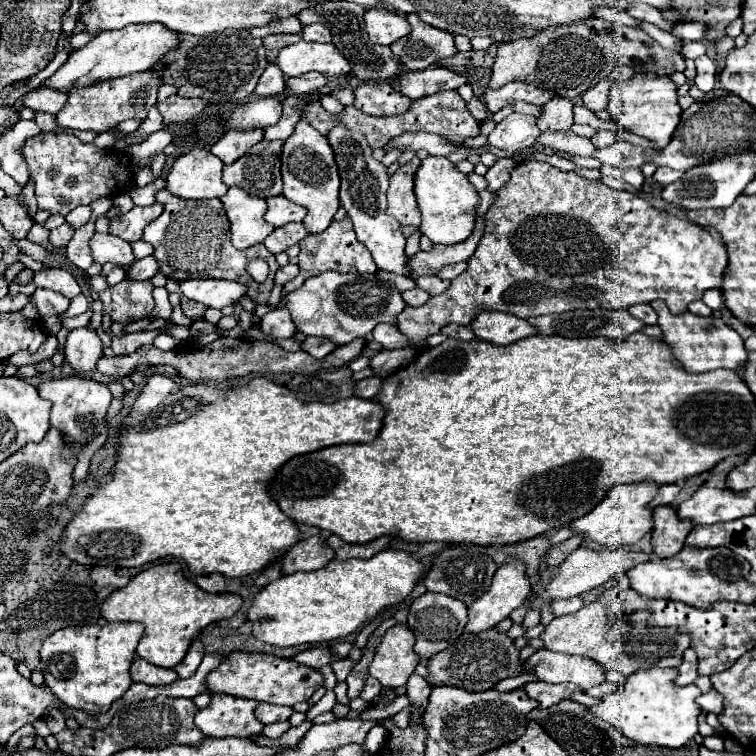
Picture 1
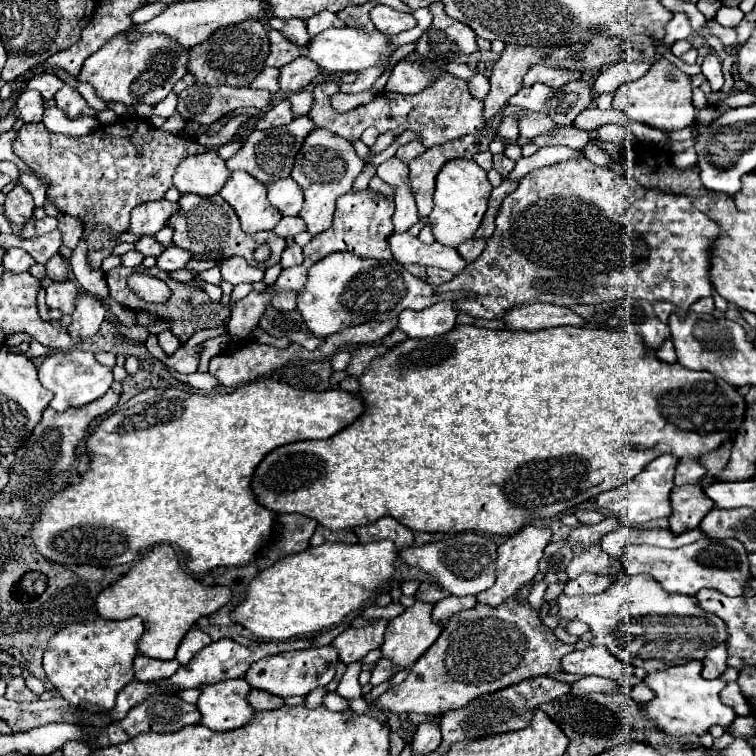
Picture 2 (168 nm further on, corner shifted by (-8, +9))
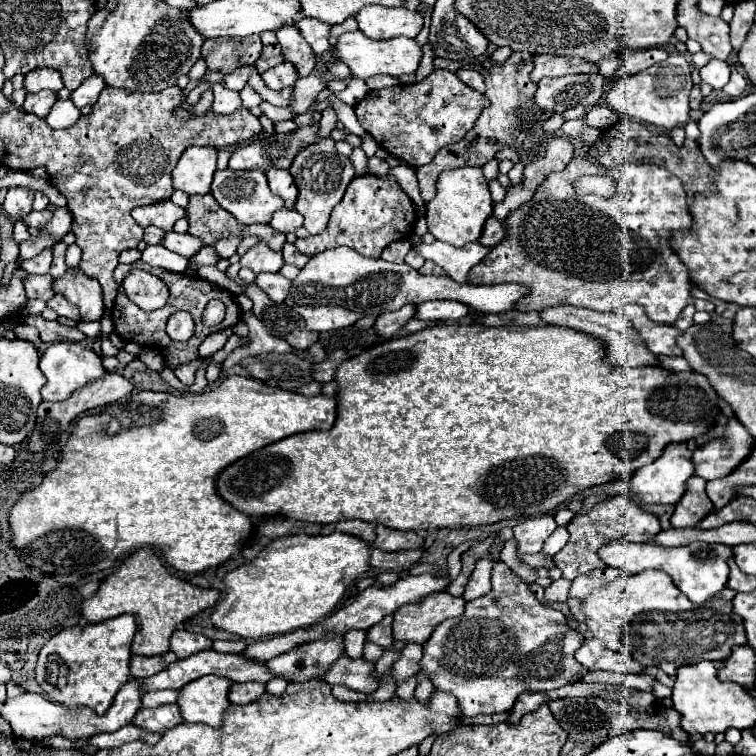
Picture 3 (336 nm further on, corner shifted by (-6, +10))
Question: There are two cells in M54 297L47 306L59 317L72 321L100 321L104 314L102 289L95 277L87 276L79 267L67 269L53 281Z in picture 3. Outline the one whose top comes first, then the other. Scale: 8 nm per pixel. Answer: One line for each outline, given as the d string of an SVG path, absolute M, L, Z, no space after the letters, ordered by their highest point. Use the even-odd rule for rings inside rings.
M79 267L67 269L60 277L54 278L53 291L78 307L82 322L100 321L102 318L104 307L101 286L95 277L87 276Z
M54 294L54 297L47 302L47 306L53 311L56 311L59 317L68 317L68 319L72 319L72 321L80 321L80 312L76 305L70 303L70 301L66 300L66 297L60 294Z

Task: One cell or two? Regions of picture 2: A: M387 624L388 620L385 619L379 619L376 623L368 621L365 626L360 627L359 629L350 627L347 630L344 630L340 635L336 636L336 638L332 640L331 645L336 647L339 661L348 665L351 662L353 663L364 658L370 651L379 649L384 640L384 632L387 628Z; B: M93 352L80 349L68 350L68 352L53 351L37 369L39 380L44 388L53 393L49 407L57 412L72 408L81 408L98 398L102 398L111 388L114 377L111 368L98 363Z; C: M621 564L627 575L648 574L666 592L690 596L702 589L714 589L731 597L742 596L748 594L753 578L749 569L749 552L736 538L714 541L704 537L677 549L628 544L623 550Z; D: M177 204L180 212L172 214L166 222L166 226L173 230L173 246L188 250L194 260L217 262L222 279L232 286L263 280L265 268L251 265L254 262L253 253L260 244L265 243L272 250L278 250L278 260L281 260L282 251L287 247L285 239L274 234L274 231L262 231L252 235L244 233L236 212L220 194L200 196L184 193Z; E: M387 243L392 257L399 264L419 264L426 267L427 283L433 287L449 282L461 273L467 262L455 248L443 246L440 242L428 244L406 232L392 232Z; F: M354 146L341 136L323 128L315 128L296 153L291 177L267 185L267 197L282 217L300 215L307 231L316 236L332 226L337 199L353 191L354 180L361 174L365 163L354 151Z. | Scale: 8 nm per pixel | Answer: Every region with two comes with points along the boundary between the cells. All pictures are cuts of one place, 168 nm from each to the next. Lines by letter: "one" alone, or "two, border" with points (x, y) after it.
A: one
B: one
C: one
D: two, border (217, 262), (220, 259), (238, 255), (250, 265)
E: two, border (426, 267), (440, 267), (454, 274)
F: two, border (291, 176), (291, 179), (301, 189), (302, 193), (303, 207), (299, 211), (300, 214)

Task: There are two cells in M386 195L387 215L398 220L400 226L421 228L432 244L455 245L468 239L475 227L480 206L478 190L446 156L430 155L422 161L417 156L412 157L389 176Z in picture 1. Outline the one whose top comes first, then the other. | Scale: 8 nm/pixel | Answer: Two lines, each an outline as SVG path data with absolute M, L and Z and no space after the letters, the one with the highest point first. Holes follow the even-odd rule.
M430 155L421 161L414 181L414 193L421 213L421 232L432 244L460 244L470 237L480 206L478 190L468 176L446 156Z
M414 156L389 176L386 212L398 220L400 226L421 228L421 213L414 193L415 176L420 164L421 160Z

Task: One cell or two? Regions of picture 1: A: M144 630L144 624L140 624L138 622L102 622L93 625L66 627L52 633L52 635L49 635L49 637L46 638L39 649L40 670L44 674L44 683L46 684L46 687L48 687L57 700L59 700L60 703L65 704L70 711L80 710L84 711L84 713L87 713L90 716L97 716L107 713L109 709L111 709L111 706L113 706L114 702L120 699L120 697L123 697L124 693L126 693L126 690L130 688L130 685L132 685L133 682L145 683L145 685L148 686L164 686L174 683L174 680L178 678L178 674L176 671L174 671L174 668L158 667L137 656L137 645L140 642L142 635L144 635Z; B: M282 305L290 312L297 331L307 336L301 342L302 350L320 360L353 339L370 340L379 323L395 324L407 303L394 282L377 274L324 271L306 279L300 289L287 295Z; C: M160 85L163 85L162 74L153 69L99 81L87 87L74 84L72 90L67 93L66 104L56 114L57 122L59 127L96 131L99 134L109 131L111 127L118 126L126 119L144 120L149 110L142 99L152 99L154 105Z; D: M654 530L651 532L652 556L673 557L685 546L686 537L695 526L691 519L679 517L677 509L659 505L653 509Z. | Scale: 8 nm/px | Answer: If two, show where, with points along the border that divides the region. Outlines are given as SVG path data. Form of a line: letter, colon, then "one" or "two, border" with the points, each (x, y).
A: two, border (137, 656), (129, 667), (129, 675), (132, 682)
B: two, border (307, 336), (323, 337), (337, 345)
C: one
D: one

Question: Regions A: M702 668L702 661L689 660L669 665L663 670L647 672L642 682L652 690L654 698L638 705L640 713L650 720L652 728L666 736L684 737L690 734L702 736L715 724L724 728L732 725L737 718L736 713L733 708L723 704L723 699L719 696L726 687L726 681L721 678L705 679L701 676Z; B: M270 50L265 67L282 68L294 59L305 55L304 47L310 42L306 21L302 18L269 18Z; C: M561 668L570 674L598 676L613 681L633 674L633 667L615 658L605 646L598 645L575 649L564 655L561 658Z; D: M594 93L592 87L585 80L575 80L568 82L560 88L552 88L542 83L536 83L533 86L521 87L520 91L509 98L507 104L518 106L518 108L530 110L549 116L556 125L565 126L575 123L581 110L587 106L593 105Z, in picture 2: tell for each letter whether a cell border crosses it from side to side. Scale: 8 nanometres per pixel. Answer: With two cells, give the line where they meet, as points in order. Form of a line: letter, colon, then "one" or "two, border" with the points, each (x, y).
A: one
B: two, border (269, 29), (277, 29), (303, 48)
C: one
D: one

